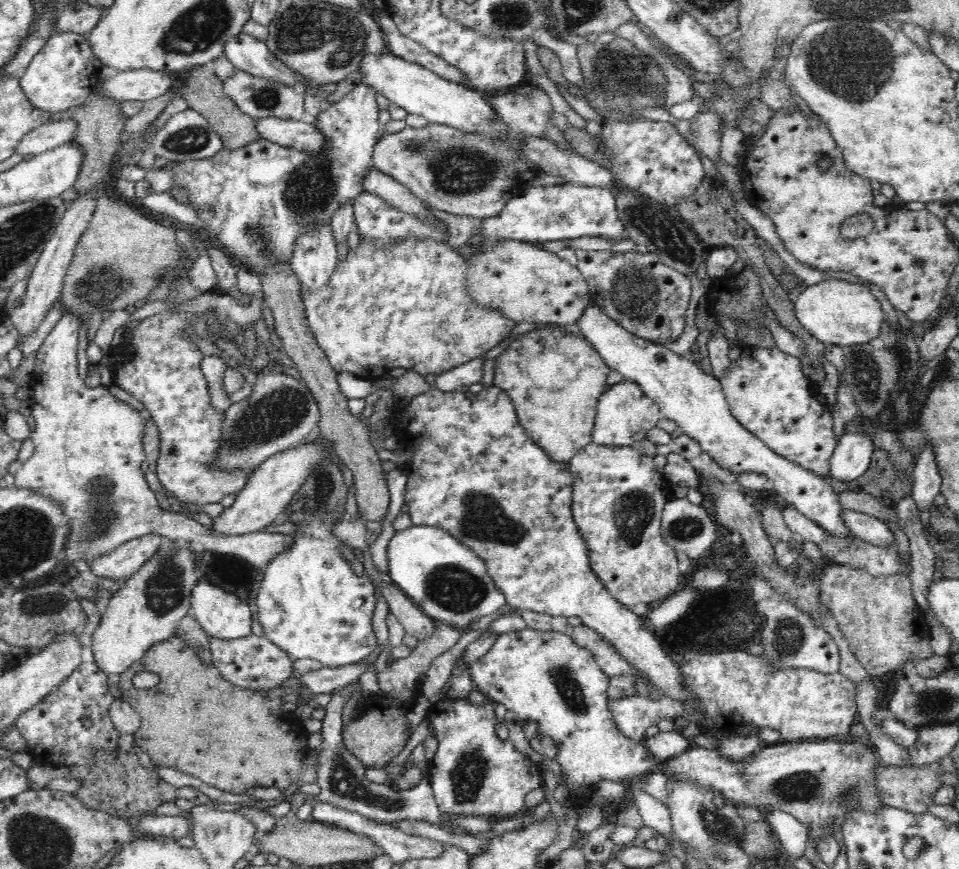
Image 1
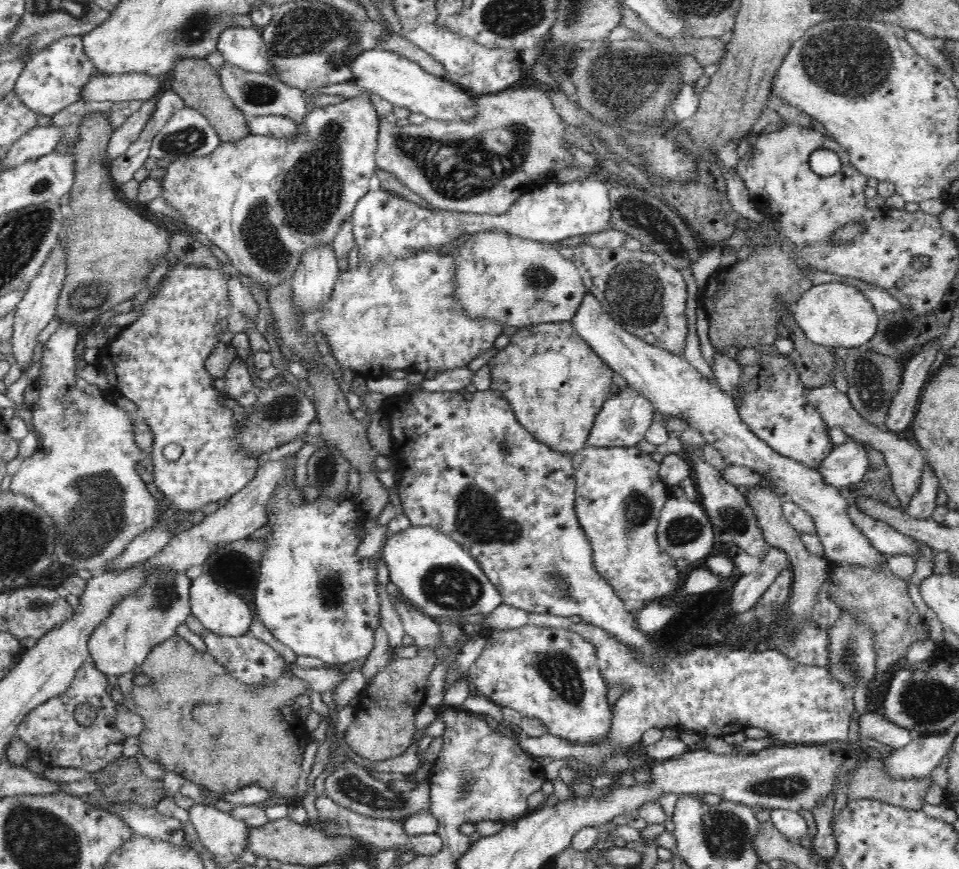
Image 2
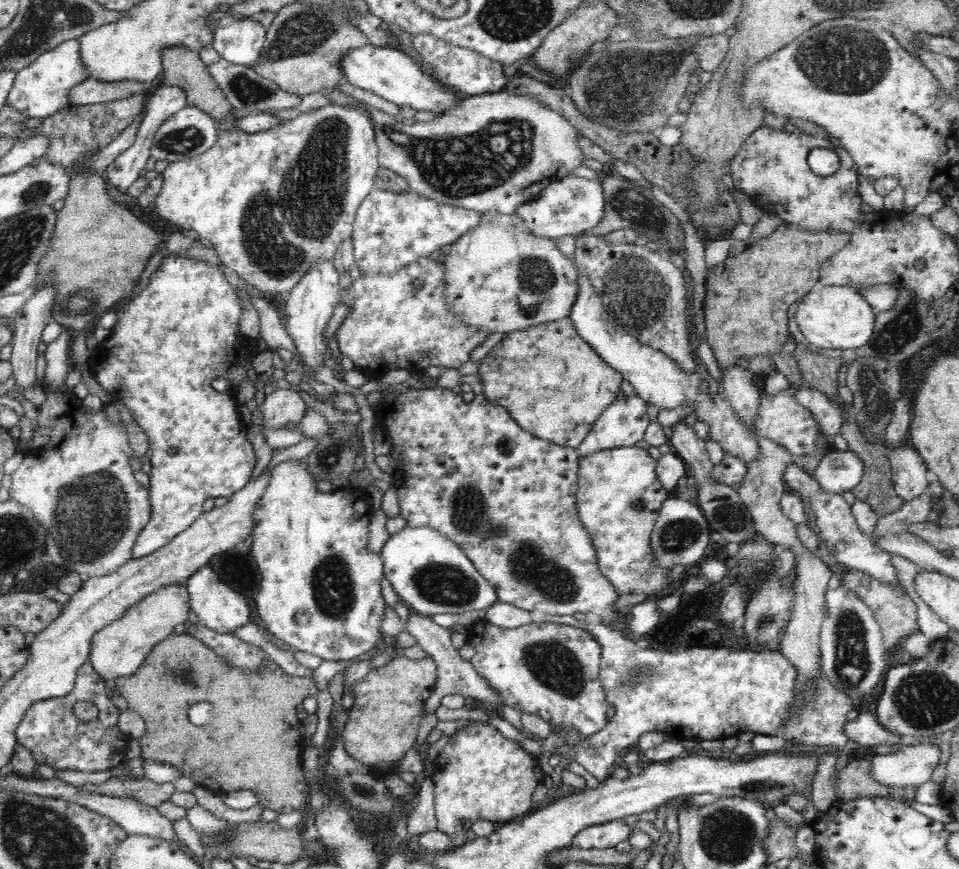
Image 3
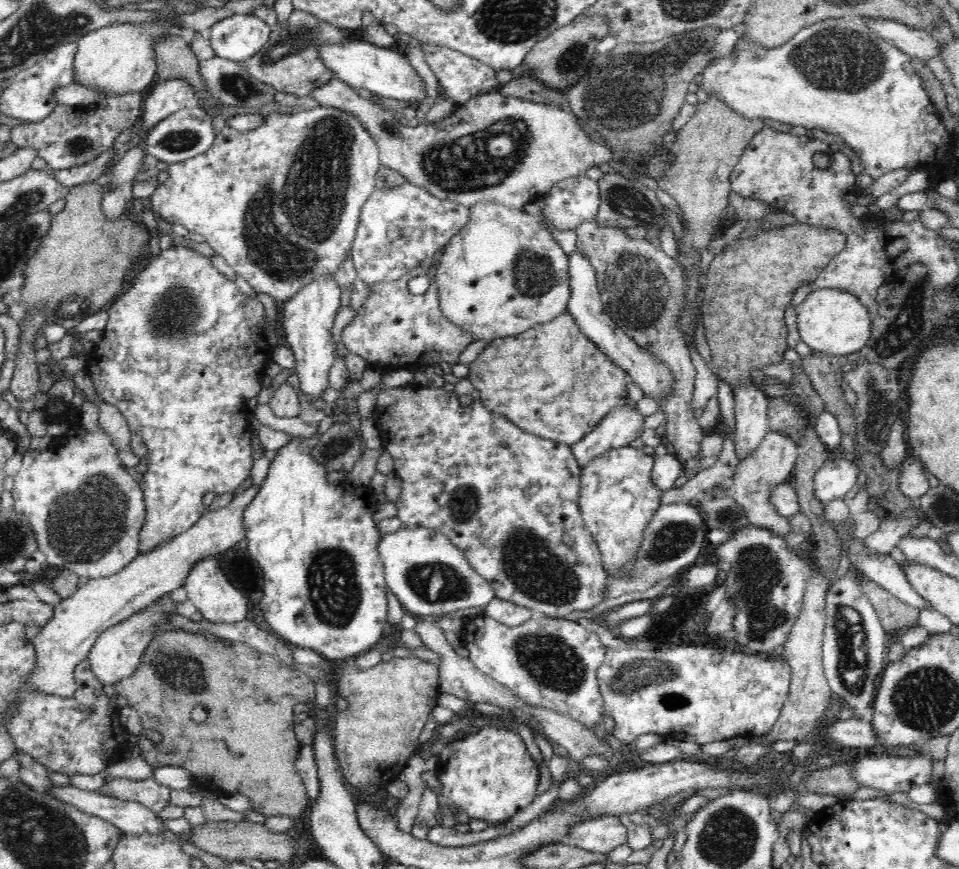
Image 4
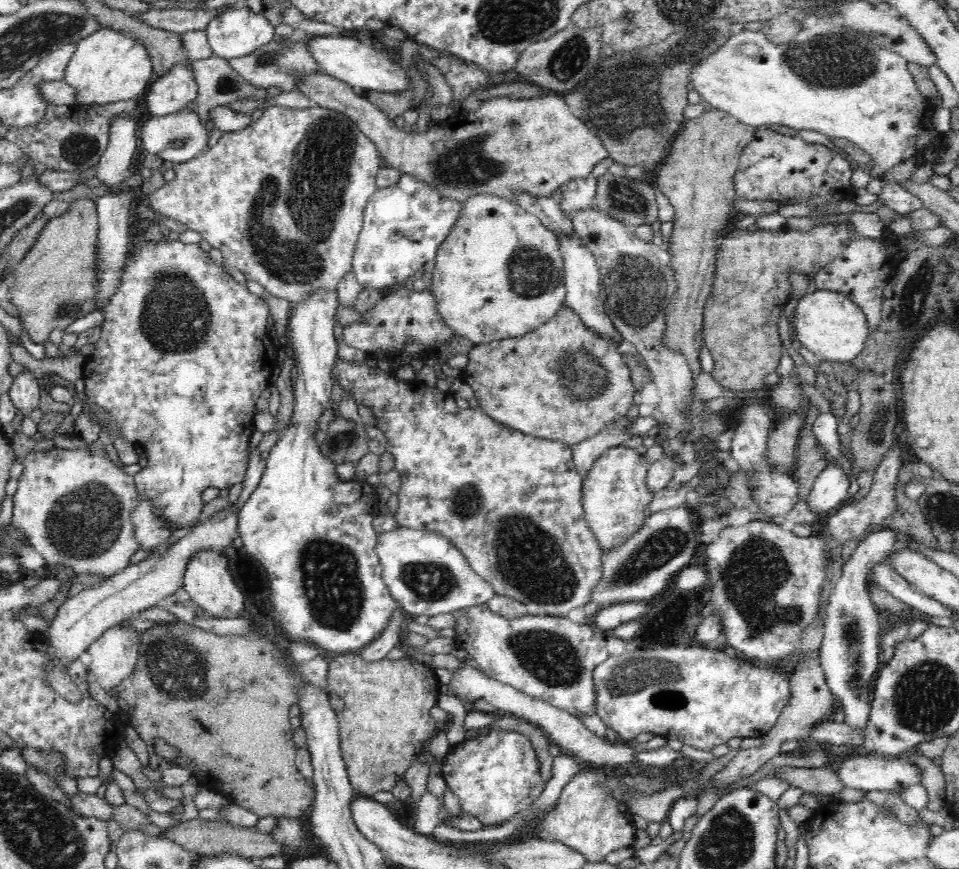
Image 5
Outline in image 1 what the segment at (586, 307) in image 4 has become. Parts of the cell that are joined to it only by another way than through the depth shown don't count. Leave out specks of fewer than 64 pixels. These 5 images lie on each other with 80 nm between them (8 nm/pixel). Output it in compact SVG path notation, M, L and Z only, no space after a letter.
M591 304L584 312L584 316L576 322L580 334L600 353L605 364L612 370L618 371L624 379L632 379L636 384L642 387L643 392L648 395L658 407L661 417L672 420L678 426L677 433L686 434L692 438L700 450L706 452L712 462L724 470L728 470L736 476L745 473L764 474L771 480L772 484L782 496L784 504L798 510L806 518L813 520L818 526L823 527L824 531L832 535L852 535L841 519L842 508L839 505L836 493L833 491L829 481L825 481L820 476L814 475L811 471L804 470L802 466L776 455L773 450L764 445L760 439L754 437L748 430L732 417L728 409L726 398L722 395L718 378L705 373L700 366L686 360L682 355L670 351L662 344L654 344L623 329L617 322L614 322L609 316L606 316L595 304Z

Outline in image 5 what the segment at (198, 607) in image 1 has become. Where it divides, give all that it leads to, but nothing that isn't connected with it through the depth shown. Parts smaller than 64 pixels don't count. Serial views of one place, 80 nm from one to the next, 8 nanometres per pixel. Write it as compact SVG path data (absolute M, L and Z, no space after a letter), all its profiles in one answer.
M206 550L206 552L200 552L200 554L192 557L191 561L188 562L186 574L184 574L183 587L191 599L208 616L214 616L214 618L238 618L246 608L242 591L230 574L222 551L212 552Z

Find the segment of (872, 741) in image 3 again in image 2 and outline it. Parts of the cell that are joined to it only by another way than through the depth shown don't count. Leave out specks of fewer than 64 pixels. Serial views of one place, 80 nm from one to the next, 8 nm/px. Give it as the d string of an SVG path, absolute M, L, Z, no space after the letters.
M868 711L859 718L858 732L866 738L888 744L894 749L902 748L912 742L908 729L896 725L874 711Z

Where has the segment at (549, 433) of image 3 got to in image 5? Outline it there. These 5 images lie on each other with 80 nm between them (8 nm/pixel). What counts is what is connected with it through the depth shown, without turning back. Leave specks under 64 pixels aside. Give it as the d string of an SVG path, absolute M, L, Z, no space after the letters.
M567 305L562 306L554 318L531 330L528 334L475 345L467 355L469 362L460 372L460 377L474 390L475 405L481 407L495 422L503 423L505 426L510 426L526 435L530 434L545 440L564 442L566 445L572 446L582 442L582 440L586 440L586 438L596 436L600 430L606 430L606 426L610 422L622 419L633 406L633 397L636 390L631 381L631 371L626 363L623 362L621 354L615 349L615 346L588 330L583 325L580 317L573 310L570 310Z

